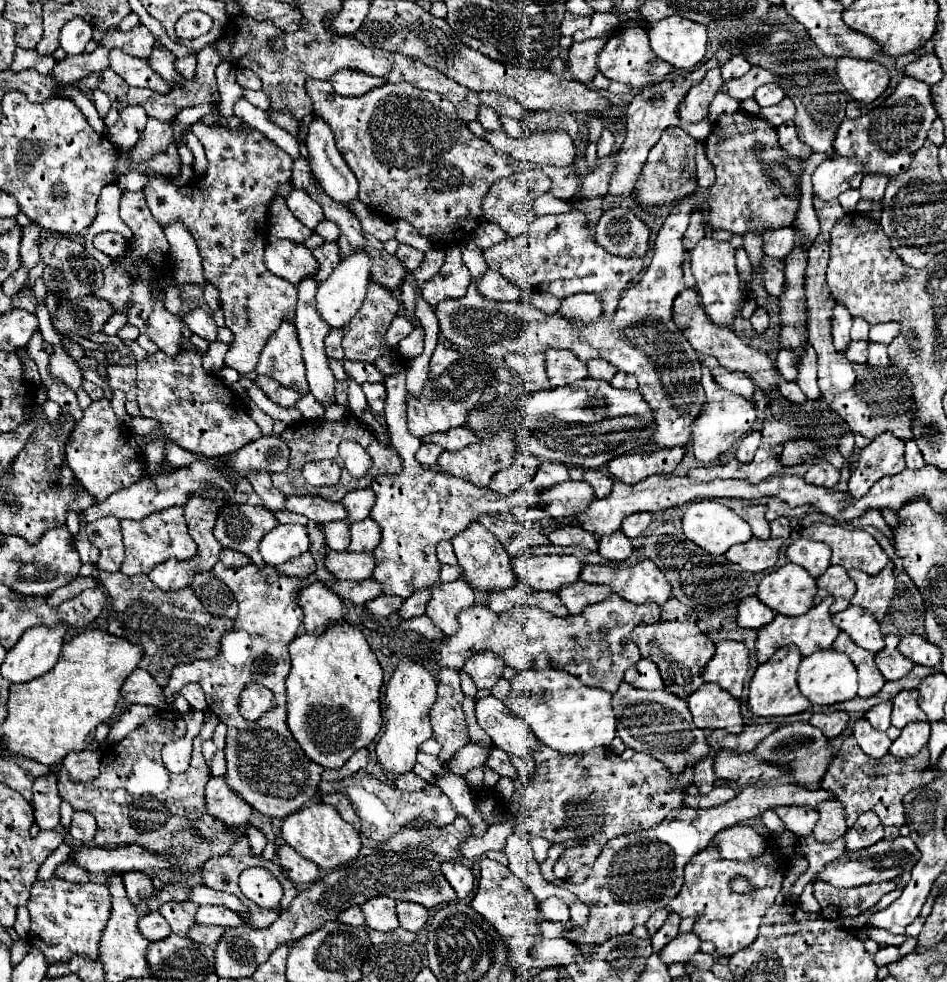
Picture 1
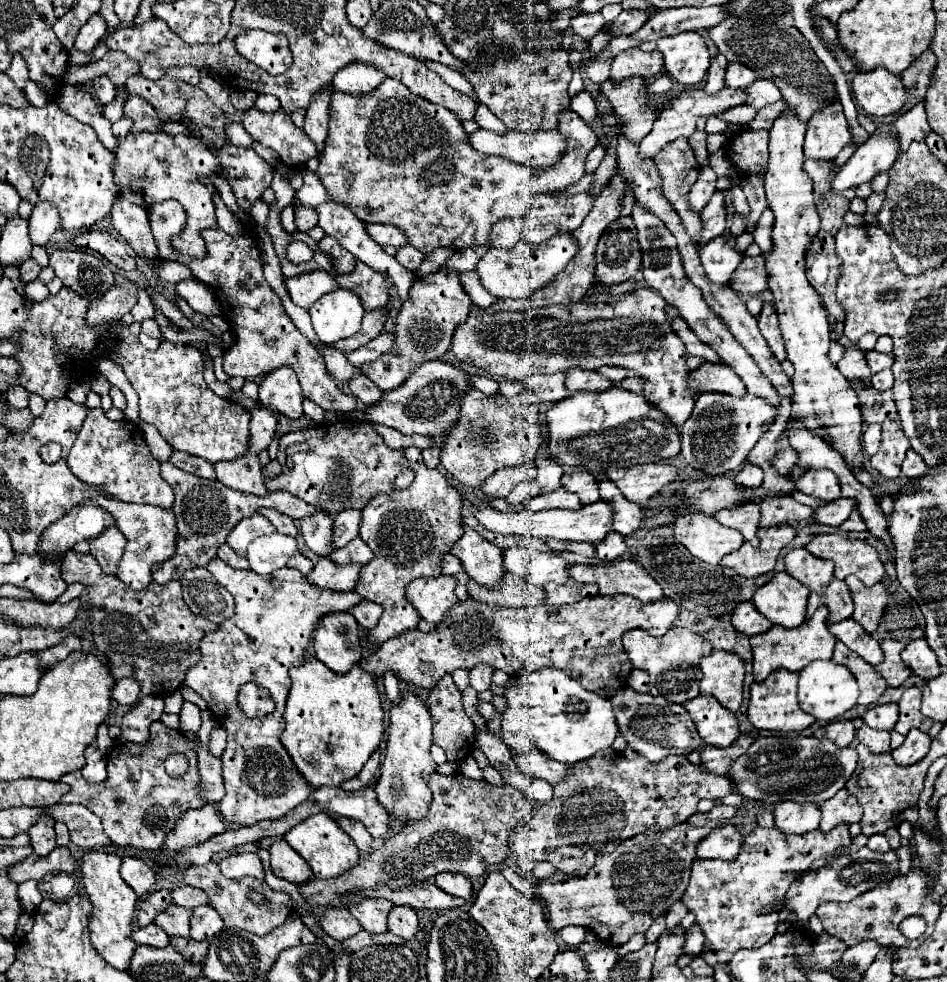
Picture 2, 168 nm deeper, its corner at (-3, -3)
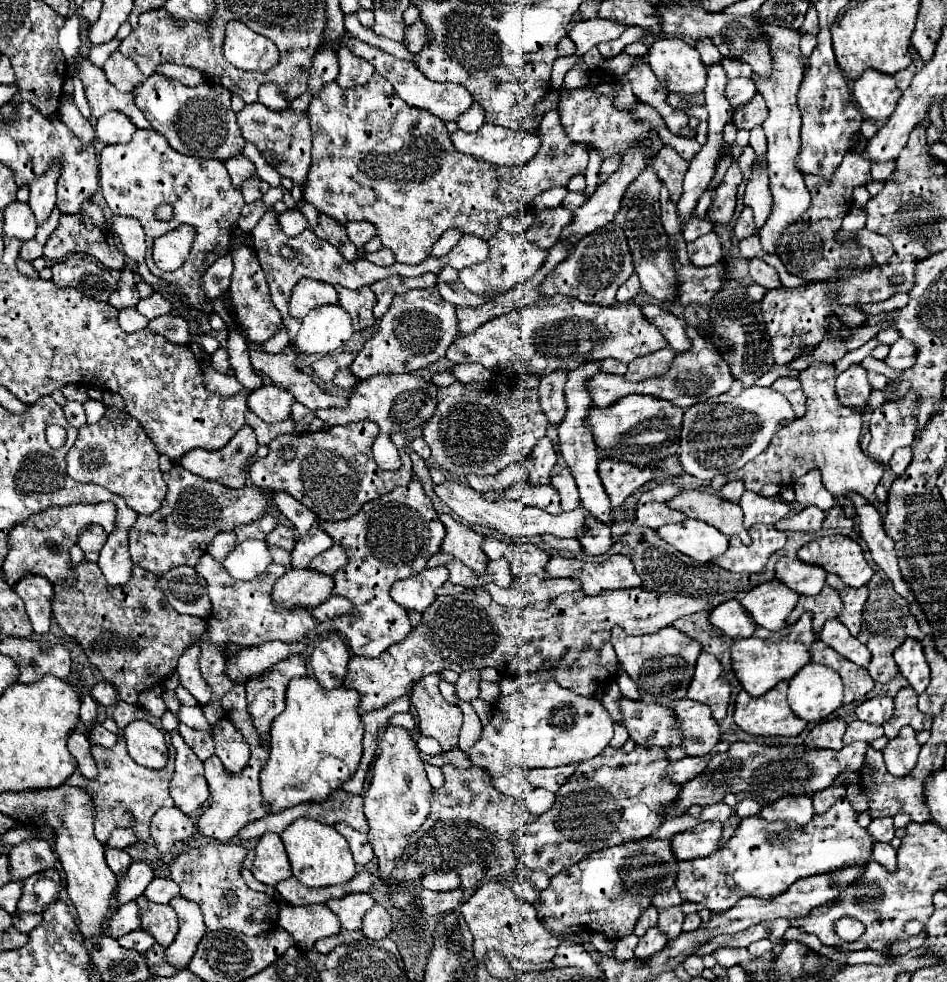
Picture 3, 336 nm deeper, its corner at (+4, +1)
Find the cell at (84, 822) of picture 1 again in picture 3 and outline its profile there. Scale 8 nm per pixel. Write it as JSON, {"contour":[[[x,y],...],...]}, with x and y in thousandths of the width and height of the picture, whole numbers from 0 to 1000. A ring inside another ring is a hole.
{"contour":[[[121,844],[117,848],[117,854],[115,854],[115,863],[124,863],[124,865],[132,865],[132,863],[138,863],[143,860],[147,854],[145,850],[138,846],[138,844]]]}

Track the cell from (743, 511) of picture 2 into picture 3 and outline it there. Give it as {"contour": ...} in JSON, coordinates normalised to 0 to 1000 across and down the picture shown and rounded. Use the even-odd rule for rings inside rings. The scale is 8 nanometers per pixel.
{"contour":[[[721,498],[717,504],[706,508],[704,514],[709,518],[723,522],[725,526],[753,535],[768,547],[780,545],[787,555],[789,555],[789,551],[793,551],[785,537],[785,522],[778,512],[763,510],[761,506],[749,504],[742,500],[723,500]]]}

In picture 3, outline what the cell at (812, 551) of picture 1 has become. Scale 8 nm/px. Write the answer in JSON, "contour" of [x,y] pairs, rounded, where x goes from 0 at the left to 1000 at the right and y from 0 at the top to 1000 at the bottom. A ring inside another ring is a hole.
{"contour":[[[825,567],[818,575],[818,590],[842,606],[863,606],[871,596],[871,579],[848,575],[842,567]]]}

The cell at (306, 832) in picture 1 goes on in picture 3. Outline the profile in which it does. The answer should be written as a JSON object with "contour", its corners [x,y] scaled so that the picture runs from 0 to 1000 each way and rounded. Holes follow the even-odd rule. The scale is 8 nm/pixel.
{"contour":[[[314,834],[299,846],[297,854],[305,871],[309,893],[314,893],[314,897],[318,897],[326,905],[366,899],[377,891],[377,881],[373,877],[369,858],[364,856],[364,852],[360,852],[360,848],[356,848],[354,842],[341,840],[331,834]]]}

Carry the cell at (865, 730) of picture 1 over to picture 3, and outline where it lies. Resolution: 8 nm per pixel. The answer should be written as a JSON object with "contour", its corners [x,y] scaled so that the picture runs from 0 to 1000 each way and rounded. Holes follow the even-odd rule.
{"contour":[[[905,732],[905,734],[899,734],[894,738],[890,755],[892,755],[892,759],[894,757],[903,757],[903,755],[916,755],[916,757],[920,757],[926,751],[932,751],[932,740],[920,738],[920,736],[911,736],[911,734]]]}

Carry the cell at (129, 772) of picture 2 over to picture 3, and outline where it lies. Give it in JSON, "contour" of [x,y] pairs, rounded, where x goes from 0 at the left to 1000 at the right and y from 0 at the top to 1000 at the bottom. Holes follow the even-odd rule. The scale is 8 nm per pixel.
{"contour":[[[126,742],[124,746],[124,757],[117,763],[109,763],[109,761],[98,761],[96,769],[100,773],[102,779],[102,791],[100,793],[90,793],[86,791],[83,785],[79,785],[73,793],[71,799],[79,799],[79,801],[88,801],[98,810],[100,816],[100,850],[102,854],[111,860],[115,856],[115,850],[121,842],[136,842],[145,848],[147,856],[155,856],[157,854],[157,838],[159,832],[170,824],[170,822],[183,822],[183,814],[178,810],[178,797],[183,791],[183,773],[185,773],[185,763],[181,761],[181,751],[178,744],[174,746],[174,755],[178,759],[178,777],[174,783],[164,785],[164,783],[155,783],[145,779],[132,761],[132,753],[130,753],[130,744]]]}

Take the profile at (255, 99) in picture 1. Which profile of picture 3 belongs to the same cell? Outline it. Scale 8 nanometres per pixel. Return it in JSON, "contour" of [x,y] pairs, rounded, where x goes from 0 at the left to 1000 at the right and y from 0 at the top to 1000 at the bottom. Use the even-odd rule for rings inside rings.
{"contour":[[[280,85],[273,89],[273,105],[288,113],[299,113],[299,111],[305,111],[307,107],[305,101],[297,95],[297,89],[288,85]]]}

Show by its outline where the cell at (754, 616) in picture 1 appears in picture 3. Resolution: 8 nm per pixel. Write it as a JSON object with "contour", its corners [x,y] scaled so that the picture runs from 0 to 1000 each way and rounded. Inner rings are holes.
{"contour":[[[776,610],[766,612],[759,618],[755,618],[749,626],[749,632],[751,632],[751,636],[755,636],[761,645],[766,645],[772,651],[791,649],[797,643],[795,630],[787,624],[782,614]]]}

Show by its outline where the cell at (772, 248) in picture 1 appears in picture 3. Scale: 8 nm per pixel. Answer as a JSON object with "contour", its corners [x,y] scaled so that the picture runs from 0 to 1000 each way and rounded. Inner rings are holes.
{"contour":[[[804,160],[799,164],[799,168],[795,168],[795,178],[789,186],[789,195],[787,195],[787,209],[795,213],[797,217],[797,227],[799,233],[804,233],[804,229],[808,229],[810,221],[812,221],[812,213],[816,211],[816,201],[812,197],[812,176],[810,176],[810,164],[808,160]]]}

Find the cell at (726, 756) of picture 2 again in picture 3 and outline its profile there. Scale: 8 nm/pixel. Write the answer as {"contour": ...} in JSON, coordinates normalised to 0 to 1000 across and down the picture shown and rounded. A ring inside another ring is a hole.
{"contour":[[[757,759],[749,769],[742,769],[742,771],[723,771],[719,775],[713,775],[713,777],[706,777],[702,787],[706,791],[706,795],[713,795],[715,799],[723,797],[723,795],[730,795],[732,791],[736,791],[749,777],[749,773],[753,769],[761,767],[761,759]]]}

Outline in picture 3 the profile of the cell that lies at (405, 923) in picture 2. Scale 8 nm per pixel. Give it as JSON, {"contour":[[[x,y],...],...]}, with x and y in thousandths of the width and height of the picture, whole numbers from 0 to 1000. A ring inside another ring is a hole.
{"contour":[[[394,922],[385,930],[383,942],[381,942],[381,948],[385,954],[404,956],[413,950],[413,946],[415,946],[415,938],[413,938],[413,932],[409,930],[409,926],[404,922]]]}

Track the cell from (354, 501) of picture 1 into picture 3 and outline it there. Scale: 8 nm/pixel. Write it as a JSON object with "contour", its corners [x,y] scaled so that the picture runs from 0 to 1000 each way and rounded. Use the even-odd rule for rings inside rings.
{"contour":[[[333,533],[331,539],[326,539],[326,543],[320,545],[320,547],[312,553],[312,557],[309,557],[309,561],[307,561],[307,563],[309,563],[309,573],[307,573],[307,577],[322,579],[333,565],[341,563],[341,561],[347,559],[350,555],[352,555],[350,547],[347,547],[343,541],[339,541],[339,537]]]}

